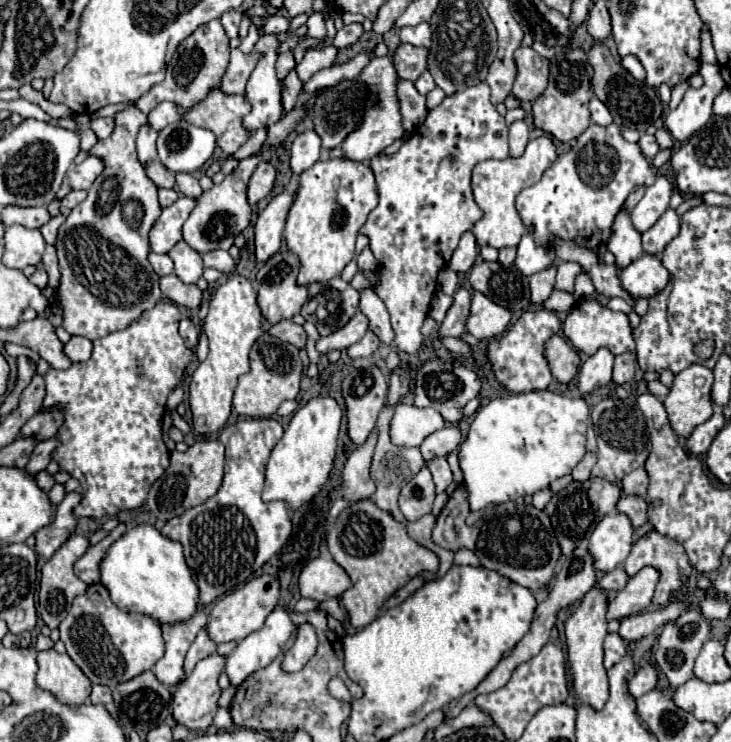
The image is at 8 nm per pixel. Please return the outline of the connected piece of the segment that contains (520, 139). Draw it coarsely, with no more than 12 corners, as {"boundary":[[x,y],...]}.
{"boundary":[[524,121],[510,125],[510,155],[520,157],[530,141]]}

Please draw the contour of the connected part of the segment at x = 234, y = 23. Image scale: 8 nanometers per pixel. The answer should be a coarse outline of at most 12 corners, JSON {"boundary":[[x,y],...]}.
{"boundary":[[236,9],[220,17],[224,31],[230,39],[238,37],[244,13]]}

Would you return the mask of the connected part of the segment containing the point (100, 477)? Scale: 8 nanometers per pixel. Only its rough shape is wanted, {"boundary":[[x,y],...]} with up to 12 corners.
{"boundary":[[162,299],[46,373],[76,517],[140,507],[194,357]]}

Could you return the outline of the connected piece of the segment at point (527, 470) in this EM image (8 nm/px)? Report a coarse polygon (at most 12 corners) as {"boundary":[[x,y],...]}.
{"boundary":[[552,391],[478,409],[458,449],[470,511],[570,475],[590,407]]}

